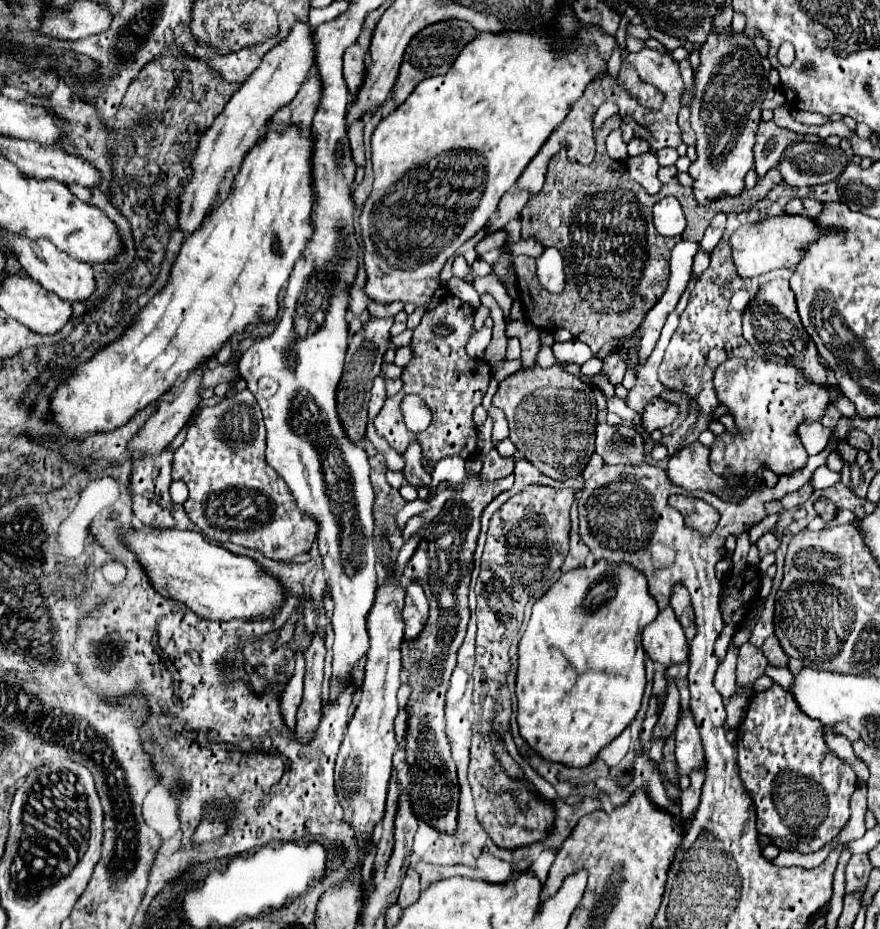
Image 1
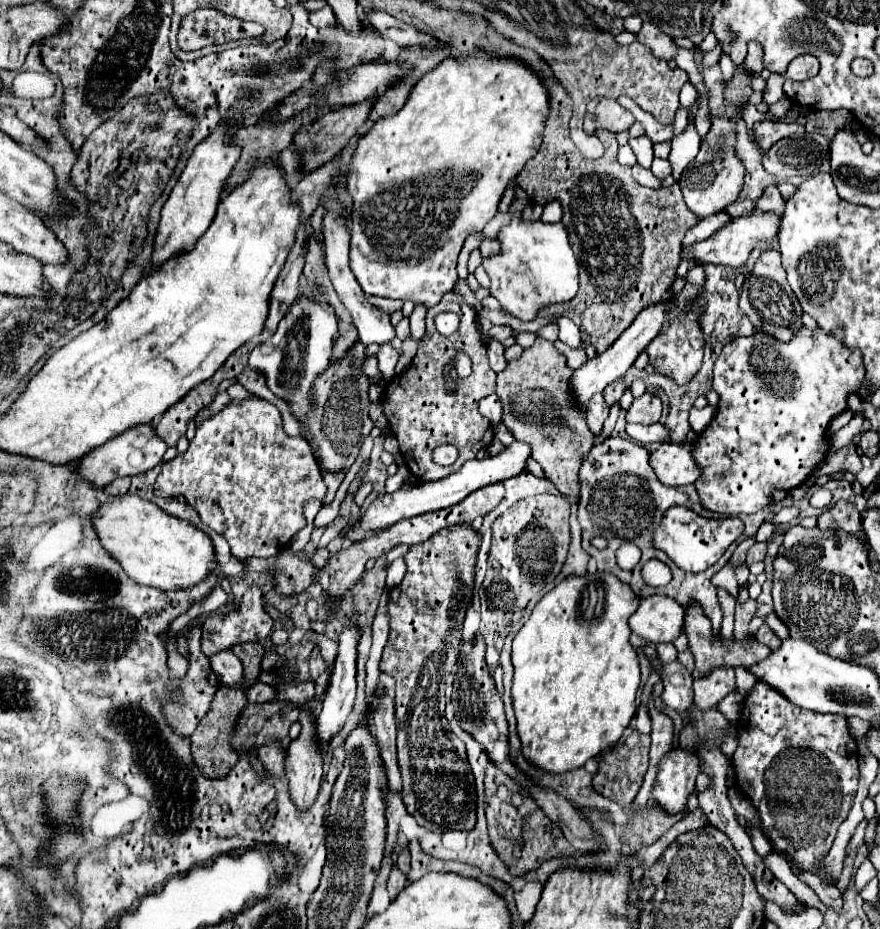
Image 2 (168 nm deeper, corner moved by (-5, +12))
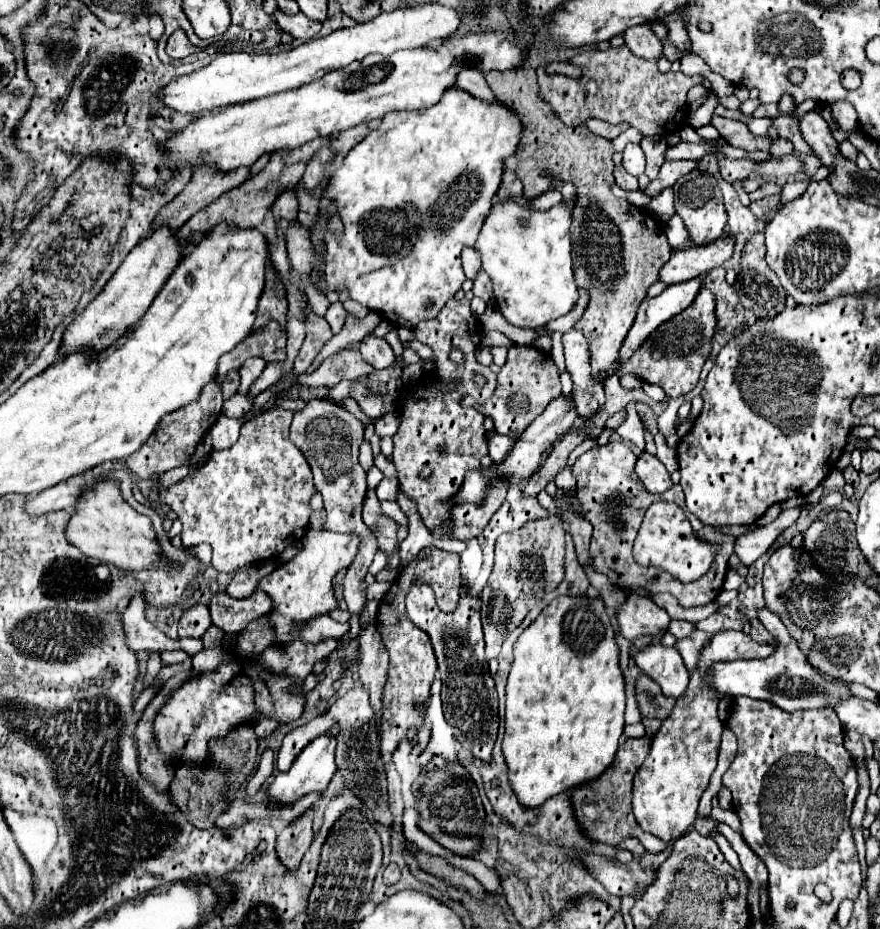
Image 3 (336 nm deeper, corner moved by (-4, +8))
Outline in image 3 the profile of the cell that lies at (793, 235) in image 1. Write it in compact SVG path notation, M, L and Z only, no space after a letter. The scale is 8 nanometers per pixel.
M723 237L707 247L685 247L679 249L671 259L661 267L659 281L673 285L681 281L695 279L699 275L709 273L711 269L719 267L723 261L727 261L733 253L733 241Z

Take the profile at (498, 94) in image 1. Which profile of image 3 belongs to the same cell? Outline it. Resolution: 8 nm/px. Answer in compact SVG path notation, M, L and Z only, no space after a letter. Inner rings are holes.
M451 87L449 91L445 91L445 95L441 97L441 101L435 107L419 109L419 111L391 111L391 115L385 115L381 125L375 131L371 131L357 147L353 147L347 153L347 157L343 159L343 165L331 175L331 179L329 179L325 191L323 191L319 211L317 211L317 221L309 229L309 239L311 239L311 245L313 245L315 253L317 253L317 259L313 261L313 267L311 267L311 283L317 287L319 293L347 291L349 299L361 303L367 309L379 311L395 327L413 329L421 321L435 319L435 315L439 315L439 311L445 307L445 303L461 289L461 283L465 281L465 273L463 273L463 265L461 265L461 251L465 247L475 245L475 239L479 235L479 227L483 225L483 219L487 217L487 213L491 209L493 195L497 193L499 183L501 183L503 159L507 159L511 153L517 151L521 133L523 133L523 129L521 129L521 123L519 123L517 115L511 113L505 105L501 105L499 101L489 105L487 101L475 99L475 97L467 95L465 91L461 91L457 87ZM449 189L451 189L451 193L449 193ZM333 201L337 201L337 215L339 215L339 219L343 223L343 233L341 233L339 239L337 239L337 235L333 231L329 231L325 227L325 213L327 213L327 207ZM393 269L397 269L395 275L393 275ZM319 275L325 279L325 287L319 287L319 281L317 281ZM425 301L431 301L433 307L425 309Z

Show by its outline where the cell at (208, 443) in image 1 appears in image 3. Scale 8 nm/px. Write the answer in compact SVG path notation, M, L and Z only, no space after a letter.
M273 407L263 415L257 415L241 427L237 443L227 451L213 451L203 467L195 471L193 477L185 477L171 489L159 489L161 499L177 513L183 523L181 543L183 547L193 547L199 543L209 543L213 549L211 565L217 571L233 573L245 565L277 559L287 545L297 543L307 533L307 523L311 515L309 499L317 493L313 485L313 475L303 453L289 441L289 425L293 411L283 407Z

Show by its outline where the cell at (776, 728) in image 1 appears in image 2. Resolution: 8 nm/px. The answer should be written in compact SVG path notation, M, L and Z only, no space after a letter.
M756 683L754 689L748 693L748 697L744 699L744 705L742 705L742 715L740 715L740 721L736 725L736 733L738 733L738 749L734 753L734 765L736 765L736 783L740 787L740 791L754 803L754 807L758 809L760 813L760 819L762 819L762 831L764 835L772 841L772 849L774 853L790 853L796 861L798 867L802 867L804 871L812 871L814 873L814 867L818 865L818 861L830 851L832 847L832 841L836 837L836 829L838 825L846 819L850 807L852 807L852 799L854 799L854 793L856 793L856 785L858 785L858 747L856 747L856 741L854 737L848 733L848 727L846 727L846 717L842 715L830 715L830 713L816 713L816 711L808 711L808 709L802 709L802 707L796 707L794 703L788 703L788 699L784 699L784 695L780 695L780 691L772 691L772 687L764 685L764 683Z

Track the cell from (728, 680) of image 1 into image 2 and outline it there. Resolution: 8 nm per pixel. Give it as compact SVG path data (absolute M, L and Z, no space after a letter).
M732 693L732 695L726 695L720 703L718 703L718 709L724 713L724 717L728 719L728 721L738 721L740 719L740 705L742 705L742 701L744 701L744 697L740 695L740 693Z

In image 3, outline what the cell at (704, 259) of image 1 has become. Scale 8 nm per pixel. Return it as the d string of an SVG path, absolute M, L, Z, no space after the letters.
M703 287L695 303L687 307L687 311L681 311L675 319L669 319L667 323L661 323L659 329L643 341L643 347L639 347L639 351L635 351L629 359L621 361L617 369L621 373L633 373L647 383L659 385L671 399L687 395L697 385L703 363L711 353L715 323L715 295Z

